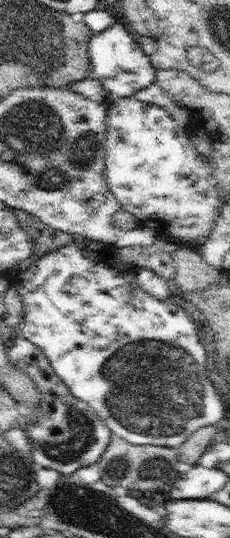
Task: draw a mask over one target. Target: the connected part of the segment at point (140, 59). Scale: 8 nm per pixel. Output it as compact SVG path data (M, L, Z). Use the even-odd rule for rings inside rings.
M119 19L111 28L93 34L90 39L88 49L92 63L90 76L103 83L105 90L109 92L109 100L129 97L138 90L147 88L156 79L156 69L136 39L137 37Z

